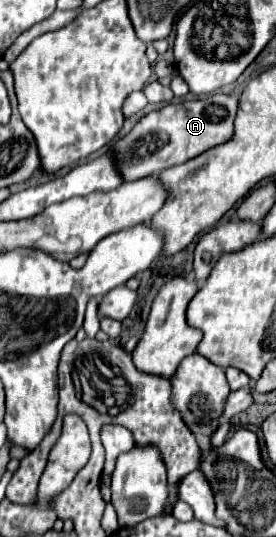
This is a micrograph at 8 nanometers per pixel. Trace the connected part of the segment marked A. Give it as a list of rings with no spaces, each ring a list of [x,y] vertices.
[[[211,94],[199,100],[165,104],[163,108],[145,114],[139,124],[115,144],[117,166],[121,168],[123,180],[139,180],[145,176],[153,176],[153,172],[183,164],[213,146],[225,144],[225,140],[233,136],[237,104],[237,96]]]

